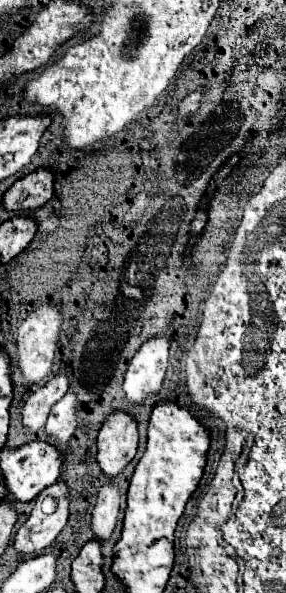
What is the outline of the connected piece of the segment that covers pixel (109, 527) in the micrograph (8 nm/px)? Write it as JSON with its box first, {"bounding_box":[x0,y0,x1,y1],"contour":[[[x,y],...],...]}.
{"bounding_box":[92,484,120,540],"contour":[[[106,484],[98,492],[98,502],[92,512],[92,528],[94,536],[108,540],[116,528],[120,512],[120,490],[114,484]]]}

